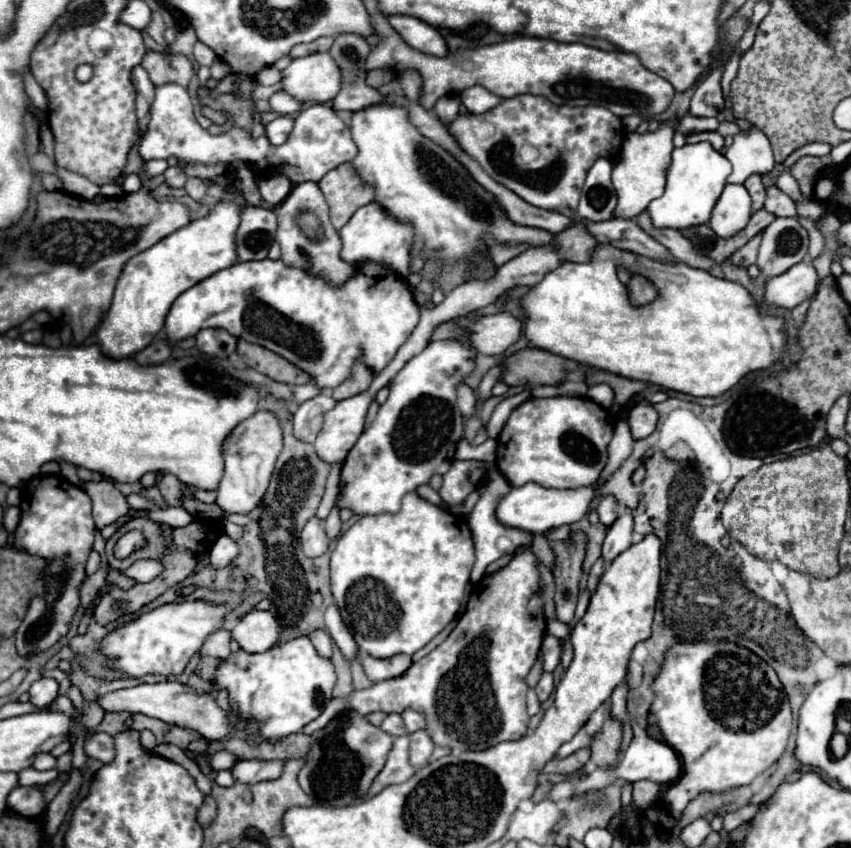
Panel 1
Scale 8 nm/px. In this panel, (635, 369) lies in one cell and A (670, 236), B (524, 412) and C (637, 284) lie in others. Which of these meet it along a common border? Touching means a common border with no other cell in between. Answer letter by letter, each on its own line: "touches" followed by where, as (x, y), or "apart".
A: touches (699, 268)
B: apart
C: touches (628, 289)

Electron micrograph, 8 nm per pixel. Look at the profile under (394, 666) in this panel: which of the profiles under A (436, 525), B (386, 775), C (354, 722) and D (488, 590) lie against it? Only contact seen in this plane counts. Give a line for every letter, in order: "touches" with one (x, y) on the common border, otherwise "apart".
A: touches (385, 658)
B: apart
C: apart
D: touches (394, 677)

